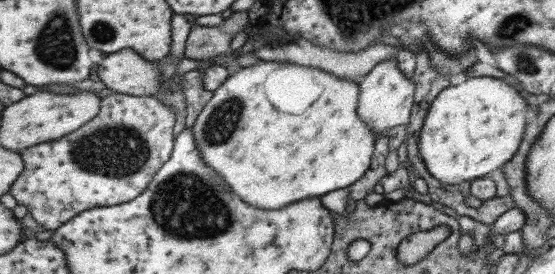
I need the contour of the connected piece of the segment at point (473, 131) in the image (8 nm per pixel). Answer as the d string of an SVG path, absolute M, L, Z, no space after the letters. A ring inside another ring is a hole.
M486 73L468 74L458 85L444 87L429 102L417 136L417 151L425 172L455 185L488 177L519 147L526 126L525 100L505 79Z

